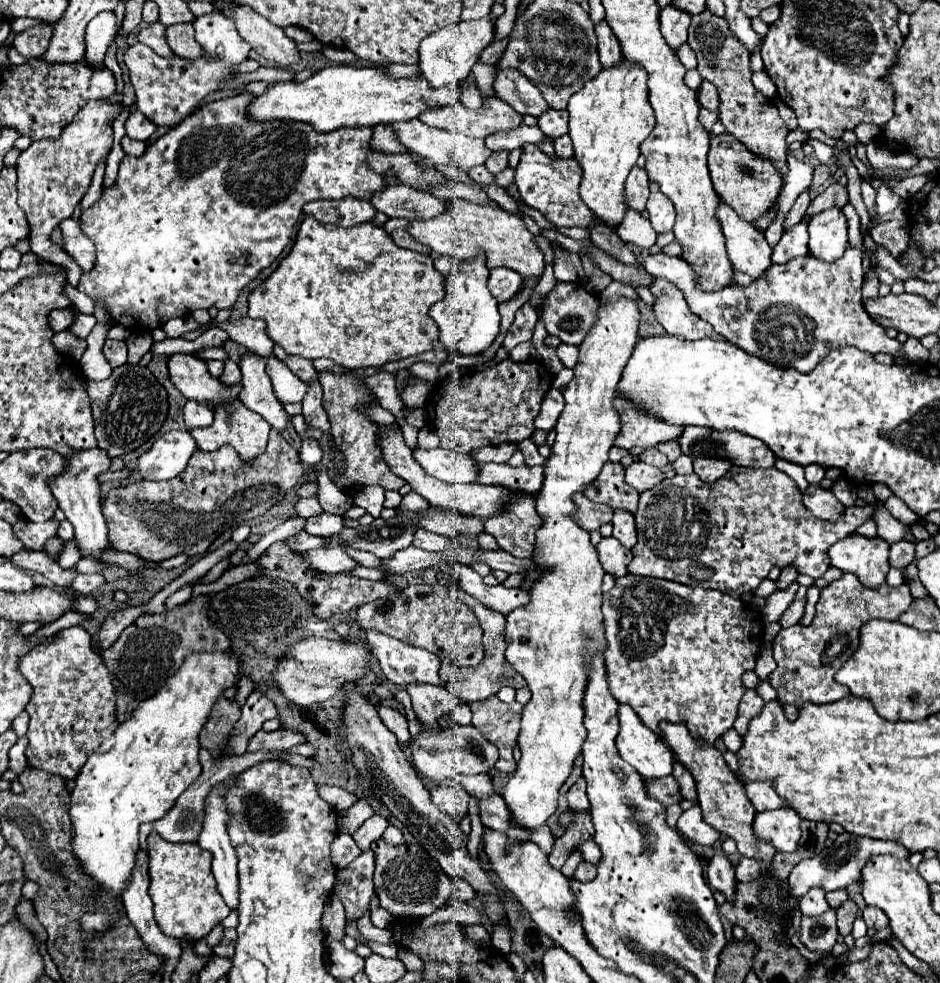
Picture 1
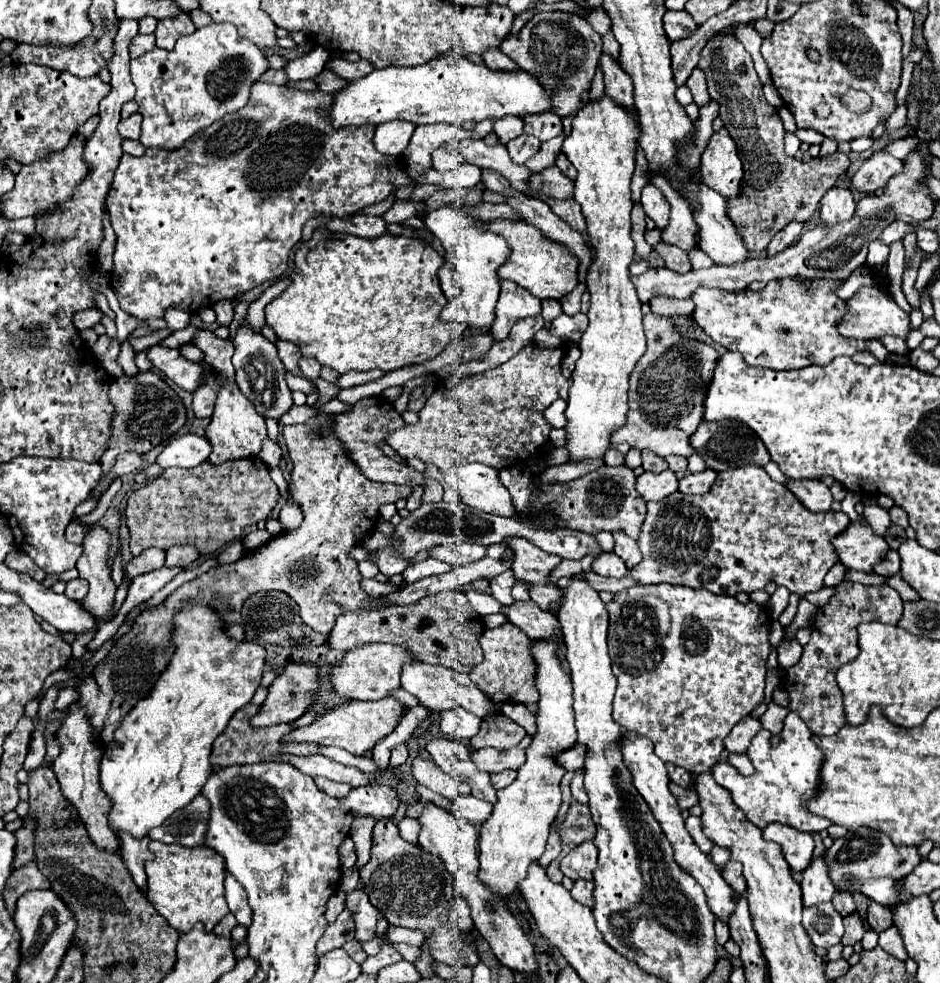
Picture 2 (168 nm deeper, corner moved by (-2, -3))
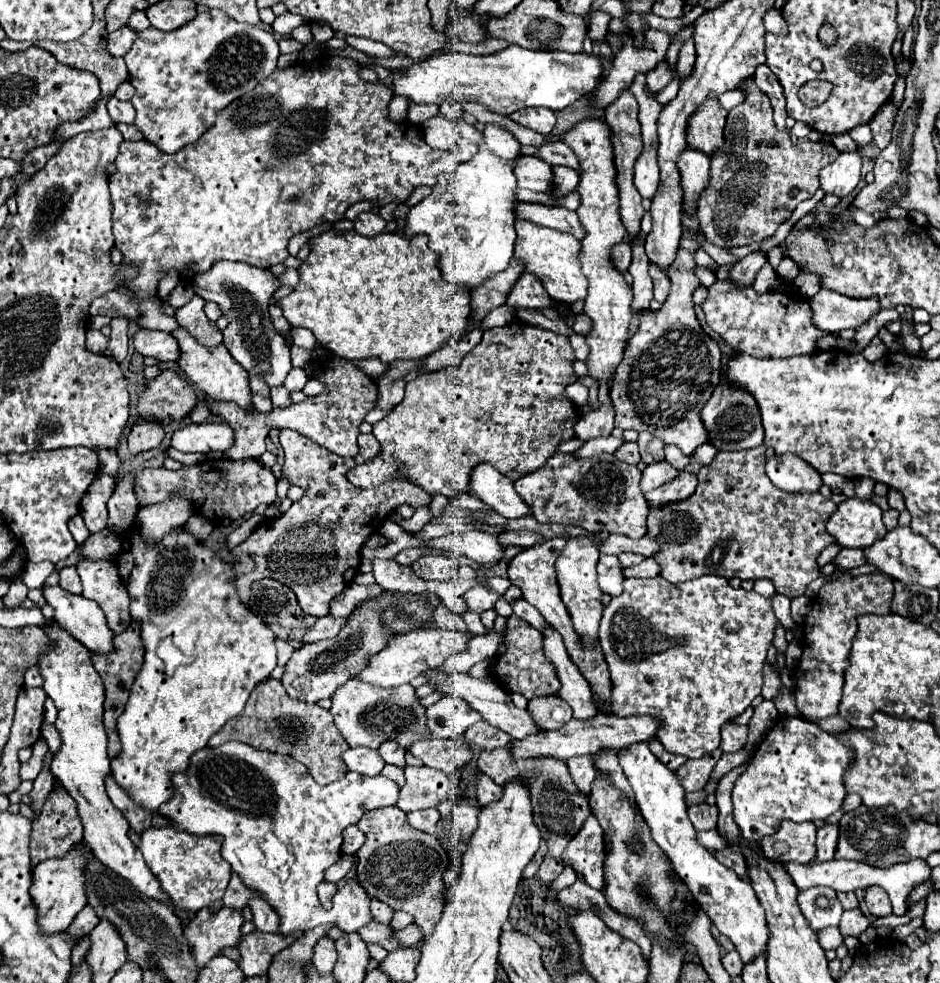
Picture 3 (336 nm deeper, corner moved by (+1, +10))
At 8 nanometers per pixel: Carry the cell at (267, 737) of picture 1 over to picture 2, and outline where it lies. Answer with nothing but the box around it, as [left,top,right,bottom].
[286,697,408,757]

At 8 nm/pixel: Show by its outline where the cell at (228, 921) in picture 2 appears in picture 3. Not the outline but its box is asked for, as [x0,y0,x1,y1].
[223,874,259,910]

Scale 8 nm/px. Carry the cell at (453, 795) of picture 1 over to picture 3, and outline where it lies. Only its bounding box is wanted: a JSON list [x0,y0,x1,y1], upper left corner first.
[411,740,473,776]

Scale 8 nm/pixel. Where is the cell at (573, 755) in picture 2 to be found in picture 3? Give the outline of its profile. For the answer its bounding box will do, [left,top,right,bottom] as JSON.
[509,714,657,760]

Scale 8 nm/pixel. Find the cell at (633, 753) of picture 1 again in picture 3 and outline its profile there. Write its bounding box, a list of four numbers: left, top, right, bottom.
[617,742,769,962]

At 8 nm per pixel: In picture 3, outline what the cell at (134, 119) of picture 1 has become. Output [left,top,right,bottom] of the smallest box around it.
[107,98,135,124]

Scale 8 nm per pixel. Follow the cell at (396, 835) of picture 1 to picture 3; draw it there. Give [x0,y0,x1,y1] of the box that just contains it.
[407,808,439,834]

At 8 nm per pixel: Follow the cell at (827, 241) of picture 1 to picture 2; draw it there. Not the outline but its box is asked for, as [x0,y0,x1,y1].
[820,185,856,225]

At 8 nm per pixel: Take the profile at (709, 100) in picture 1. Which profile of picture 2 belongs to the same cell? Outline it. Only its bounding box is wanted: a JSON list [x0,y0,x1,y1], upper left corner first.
[686,67,710,105]

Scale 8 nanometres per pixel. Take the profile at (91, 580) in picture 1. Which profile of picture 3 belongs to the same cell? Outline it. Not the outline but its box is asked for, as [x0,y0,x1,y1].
[59,566,81,594]

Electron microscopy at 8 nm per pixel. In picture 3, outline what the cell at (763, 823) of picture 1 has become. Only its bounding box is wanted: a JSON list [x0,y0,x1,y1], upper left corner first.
[761,822,815,864]

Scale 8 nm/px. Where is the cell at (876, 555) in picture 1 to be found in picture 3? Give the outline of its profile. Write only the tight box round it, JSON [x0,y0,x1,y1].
[827,498,887,548]

